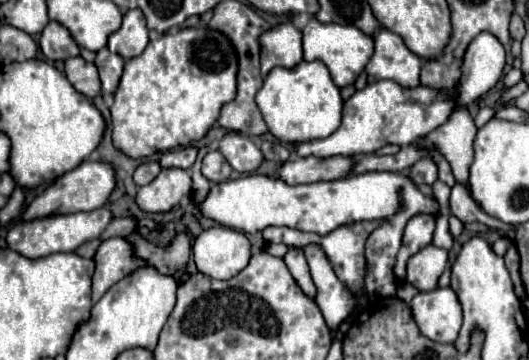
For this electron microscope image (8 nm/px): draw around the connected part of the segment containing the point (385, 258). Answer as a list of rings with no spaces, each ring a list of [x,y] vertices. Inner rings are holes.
[[[365,172],[359,176],[313,182],[301,186],[289,186],[279,178],[267,178],[259,174],[249,174],[237,180],[227,180],[221,184],[211,184],[207,200],[201,204],[207,218],[241,232],[259,232],[267,226],[289,226],[303,232],[315,232],[327,236],[339,226],[365,220],[385,220],[379,228],[369,234],[367,240],[367,270],[365,288],[373,296],[395,296],[395,258],[401,248],[401,238],[405,224],[417,214],[437,216],[439,204],[433,196],[425,196],[417,184],[399,172]],[[401,190],[401,194],[399,194]]]

